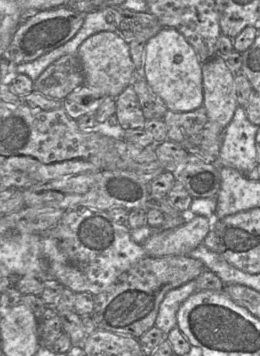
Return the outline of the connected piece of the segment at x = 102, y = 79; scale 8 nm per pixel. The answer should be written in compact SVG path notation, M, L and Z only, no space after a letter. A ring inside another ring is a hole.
M111 31L91 35L80 45L77 56L82 66L84 85L97 88L111 98L116 98L131 83L135 73L128 43Z

